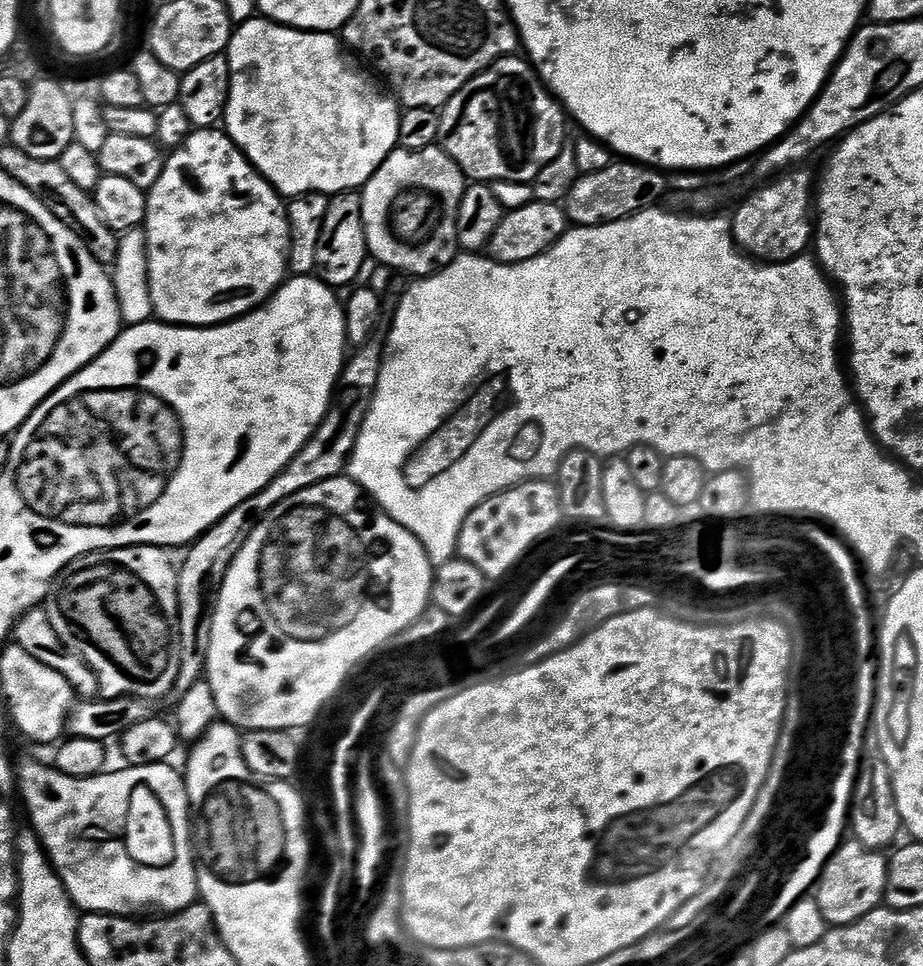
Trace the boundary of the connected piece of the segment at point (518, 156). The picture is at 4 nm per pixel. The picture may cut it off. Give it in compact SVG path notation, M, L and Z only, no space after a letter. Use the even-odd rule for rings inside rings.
M513 54L505 56L502 60L496 60L484 72L478 75L470 82L466 82L466 86L462 86L462 90L458 90L458 94L454 94L454 98L450 98L450 102L446 102L443 108L439 109L440 114L440 139L439 147L443 148L450 158L454 158L454 162L458 162L458 166L464 171L465 177L472 182L495 182L505 180L506 182L522 182L523 184L531 184L534 178L538 178L538 170L542 170L542 166L546 166L554 158L558 158L558 154L566 147L564 140L564 116L566 120L566 112L559 100L552 95L544 86L544 81L536 75L535 68L527 59L521 58L519 55Z

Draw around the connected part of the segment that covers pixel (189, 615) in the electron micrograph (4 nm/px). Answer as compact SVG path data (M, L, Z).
M376 343L363 344L349 355L322 426L318 426L310 442L302 446L300 453L290 462L290 466L282 470L282 474L278 474L278 478L274 478L270 486L246 498L246 502L234 506L230 514L223 516L213 528L197 538L195 544L183 553L184 561L179 561L176 574L180 665L178 678L174 678L174 686L170 693L173 701L182 699L183 695L190 690L190 686L194 686L198 680L205 679L210 654L212 610L216 597L238 550L246 546L250 534L254 534L254 530L264 521L266 514L274 510L274 506L286 502L286 498L294 498L298 490L310 490L310 486L318 486L318 482L326 482L335 476L345 475L348 460L358 442L358 434L362 430L362 422L366 422L366 414L374 402L374 394L378 386L380 365L384 359L384 344Z

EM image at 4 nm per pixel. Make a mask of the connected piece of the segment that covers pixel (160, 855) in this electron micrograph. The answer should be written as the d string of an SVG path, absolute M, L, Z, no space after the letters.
M28 760L16 769L16 787L18 796L24 799L24 808L32 819L31 831L36 833L39 840L44 843L44 849L48 852L48 860L52 863L52 869L58 874L58 878L64 883L64 889L68 892L77 909L88 914L107 914L109 916L122 916L125 914L140 914L143 908L161 908L161 913L171 914L181 912L183 908L197 903L198 889L196 887L196 862L192 847L192 817L188 811L188 791L184 785L184 777L179 771L171 768L171 763L151 764L150 766L120 766L117 772L105 771L98 776L90 778L70 778L62 774L51 763L39 764L36 760Z

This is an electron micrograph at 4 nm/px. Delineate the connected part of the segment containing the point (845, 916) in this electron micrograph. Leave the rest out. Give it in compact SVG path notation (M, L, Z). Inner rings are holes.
M844 842L829 855L818 877L814 895L829 926L853 924L884 904L888 877L885 853L855 842Z

